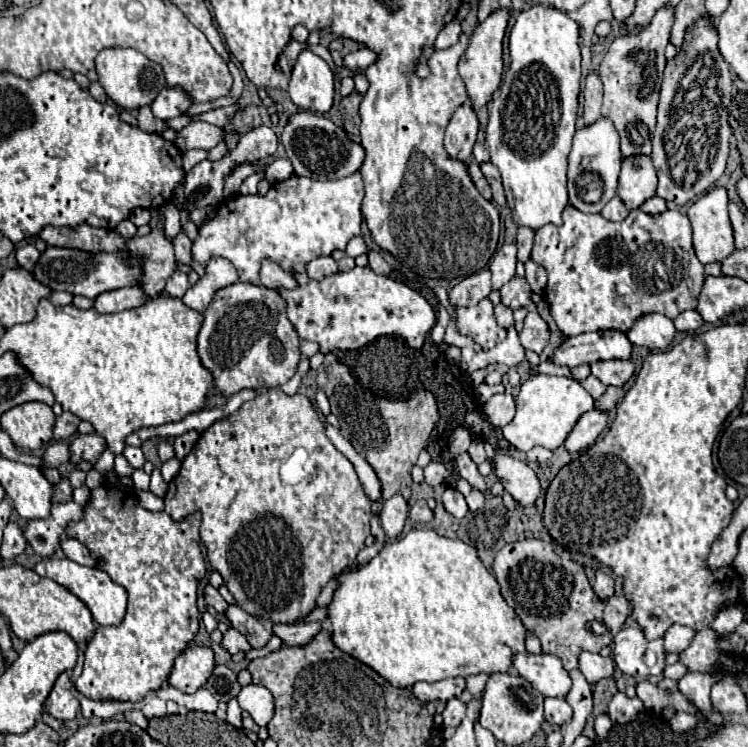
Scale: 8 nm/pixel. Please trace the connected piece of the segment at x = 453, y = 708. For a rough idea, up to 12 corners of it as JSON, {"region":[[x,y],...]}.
{"region":[[450,699],[442,713],[446,727],[458,727],[466,705],[460,699]]}

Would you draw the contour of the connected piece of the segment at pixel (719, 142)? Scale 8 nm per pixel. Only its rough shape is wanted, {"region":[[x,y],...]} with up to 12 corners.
{"region":[[702,15],[666,61],[650,153],[684,205],[724,173],[732,73]]}

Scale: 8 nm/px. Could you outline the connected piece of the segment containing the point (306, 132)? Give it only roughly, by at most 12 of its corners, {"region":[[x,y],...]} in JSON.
{"region":[[298,111],[282,143],[296,175],[356,173],[364,149],[328,117]]}

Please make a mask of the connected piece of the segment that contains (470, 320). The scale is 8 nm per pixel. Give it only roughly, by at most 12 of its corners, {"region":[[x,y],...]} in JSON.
{"region":[[488,299],[456,309],[458,329],[484,351],[506,339]]}

